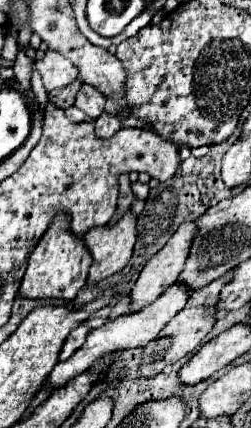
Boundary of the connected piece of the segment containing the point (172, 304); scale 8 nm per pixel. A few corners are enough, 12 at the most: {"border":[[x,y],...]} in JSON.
{"border":[[169,286],[141,312],[93,328],[59,362],[45,390],[65,386],[103,356],[145,346],[187,304],[191,288]]}

